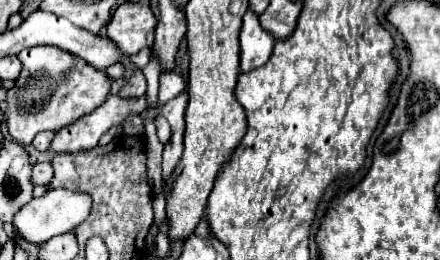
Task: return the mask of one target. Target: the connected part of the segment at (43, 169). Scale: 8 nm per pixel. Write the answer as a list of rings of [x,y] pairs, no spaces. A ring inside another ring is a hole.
[[[38,162],[32,166],[32,182],[34,184],[48,184],[52,180],[52,164],[50,162]]]

